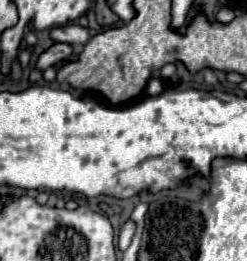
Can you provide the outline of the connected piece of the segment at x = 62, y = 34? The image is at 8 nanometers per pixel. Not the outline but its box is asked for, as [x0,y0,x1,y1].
[50,24,90,44]

